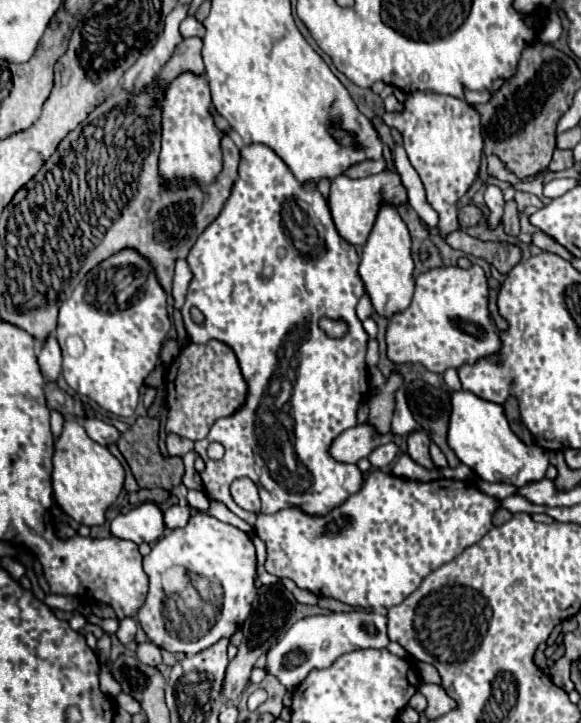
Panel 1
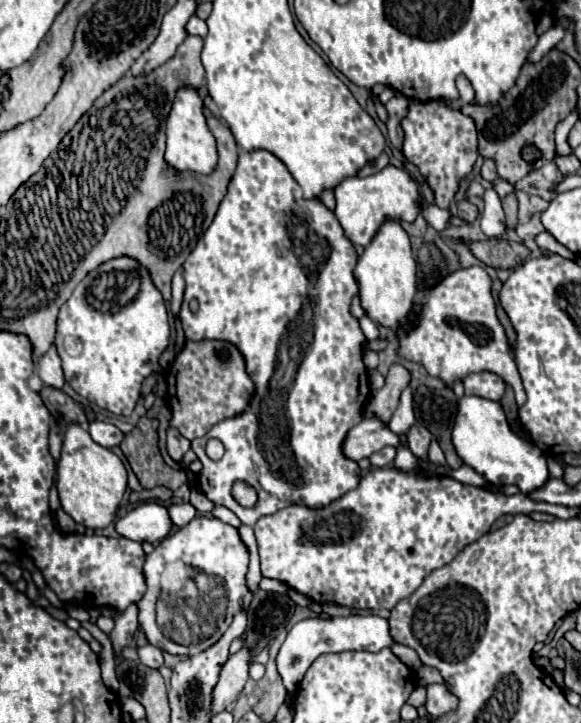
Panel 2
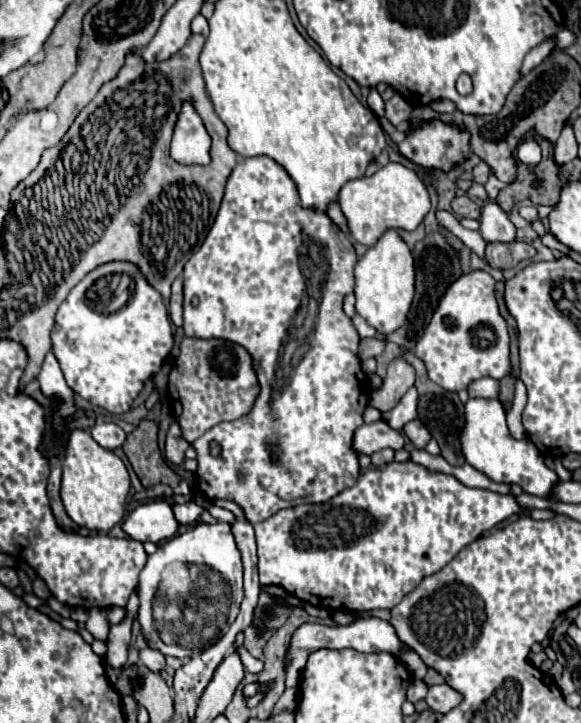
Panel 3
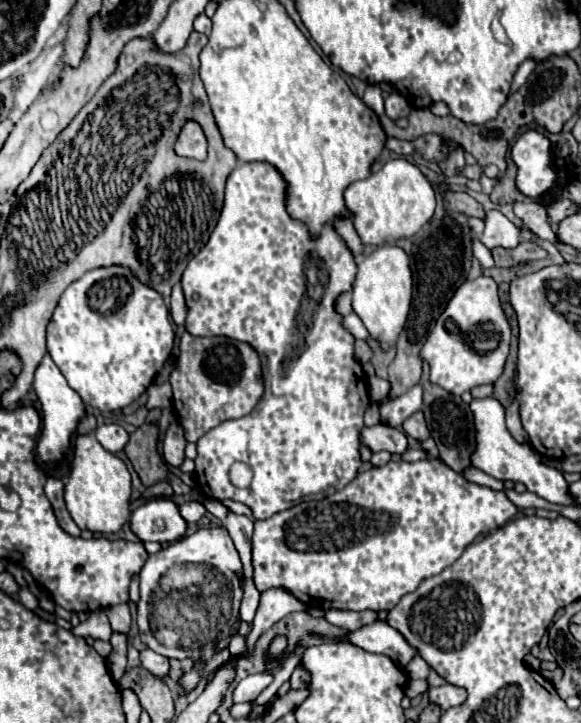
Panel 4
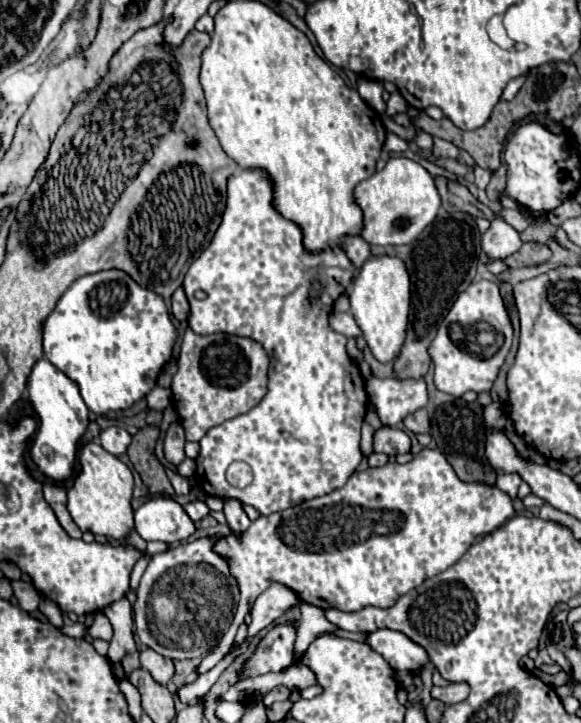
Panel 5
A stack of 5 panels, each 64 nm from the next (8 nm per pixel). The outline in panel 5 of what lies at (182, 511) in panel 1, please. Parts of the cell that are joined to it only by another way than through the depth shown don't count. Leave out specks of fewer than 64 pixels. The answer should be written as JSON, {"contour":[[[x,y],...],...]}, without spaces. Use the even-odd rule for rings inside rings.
{"contour":[[[196,500],[196,502],[188,502],[188,504],[184,506],[184,512],[190,516],[192,522],[198,522],[198,520],[202,520],[202,518],[210,512],[210,508],[208,508],[204,502]]]}

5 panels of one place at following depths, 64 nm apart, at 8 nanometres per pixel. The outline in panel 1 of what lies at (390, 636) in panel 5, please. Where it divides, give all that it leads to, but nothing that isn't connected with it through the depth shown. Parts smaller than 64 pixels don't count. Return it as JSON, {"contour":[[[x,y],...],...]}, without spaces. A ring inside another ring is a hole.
{"contour":[[[352,610],[352,612],[328,612],[328,614],[316,614],[306,616],[290,626],[290,630],[282,636],[280,642],[276,642],[268,654],[266,654],[266,672],[274,676],[280,684],[284,684],[288,690],[296,690],[296,686],[312,672],[332,666],[340,656],[360,650],[360,648],[386,648],[388,646],[386,636],[386,616],[378,612],[368,610]],[[292,650],[302,650],[306,656],[306,662],[300,666],[294,666],[290,670],[284,668],[284,656]]]}

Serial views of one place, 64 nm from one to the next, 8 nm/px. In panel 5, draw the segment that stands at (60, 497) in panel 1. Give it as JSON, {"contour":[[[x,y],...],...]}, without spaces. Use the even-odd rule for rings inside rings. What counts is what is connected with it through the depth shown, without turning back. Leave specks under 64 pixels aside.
{"contour":[[[92,440],[92,442],[86,442],[80,452],[78,452],[78,474],[74,476],[72,484],[68,486],[68,512],[72,516],[72,520],[78,524],[78,528],[82,532],[90,530],[92,534],[104,534],[104,536],[110,536],[110,538],[116,538],[116,540],[124,540],[128,530],[134,526],[134,518],[132,518],[132,506],[130,506],[130,500],[132,500],[132,488],[134,488],[134,478],[132,478],[132,472],[130,468],[120,462],[116,456],[112,456],[110,452],[106,452],[98,440]]]}

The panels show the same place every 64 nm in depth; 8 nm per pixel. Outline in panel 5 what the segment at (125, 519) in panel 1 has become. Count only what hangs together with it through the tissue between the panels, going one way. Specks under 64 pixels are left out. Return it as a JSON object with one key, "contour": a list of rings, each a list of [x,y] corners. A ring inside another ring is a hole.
{"contour":[[[158,496],[142,504],[134,512],[134,530],[148,542],[160,540],[166,544],[182,542],[194,532],[194,522],[178,502],[166,496]]]}

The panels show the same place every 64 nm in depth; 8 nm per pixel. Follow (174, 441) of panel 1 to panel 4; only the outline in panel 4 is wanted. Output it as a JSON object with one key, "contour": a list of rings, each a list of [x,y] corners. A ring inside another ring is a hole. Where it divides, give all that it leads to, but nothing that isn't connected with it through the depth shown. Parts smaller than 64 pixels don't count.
{"contour":[[[172,422],[170,428],[166,430],[164,438],[164,458],[170,466],[180,466],[184,462],[184,448],[186,448],[186,438],[178,422]]]}

